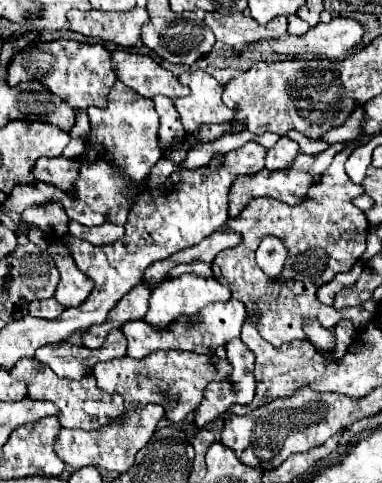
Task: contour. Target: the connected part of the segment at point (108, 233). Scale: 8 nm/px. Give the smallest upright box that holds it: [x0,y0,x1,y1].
[68,221,124,245]

